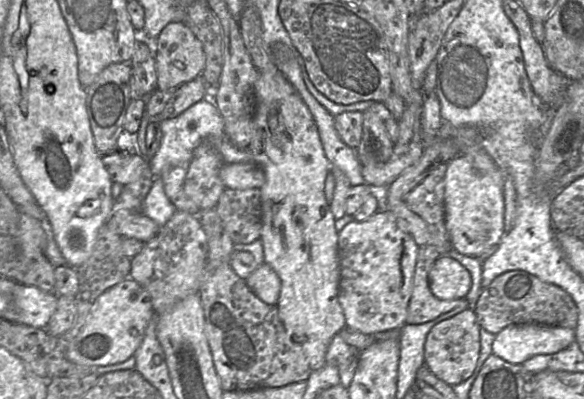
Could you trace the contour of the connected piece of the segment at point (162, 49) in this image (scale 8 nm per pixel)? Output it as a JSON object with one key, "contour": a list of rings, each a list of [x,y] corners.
{"contour":[[[182,22],[169,23],[154,43],[154,57],[157,71],[157,89],[175,90],[177,87],[197,78],[205,69],[206,56],[202,43]]]}

